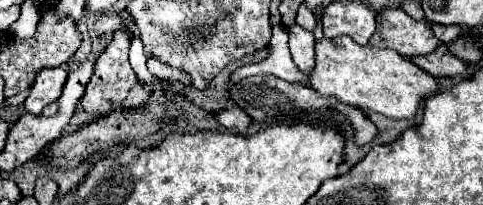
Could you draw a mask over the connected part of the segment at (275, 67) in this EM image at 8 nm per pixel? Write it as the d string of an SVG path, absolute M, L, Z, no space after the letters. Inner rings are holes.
M283 24L273 26L273 34L271 34L267 46L269 46L269 56L265 60L237 68L231 76L231 80L239 82L241 78L247 78L253 74L273 74L287 82L301 82L301 84L307 82L307 76L291 60L289 46L287 46L287 32L285 32Z

